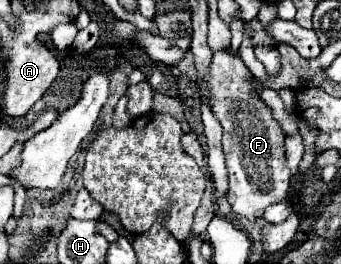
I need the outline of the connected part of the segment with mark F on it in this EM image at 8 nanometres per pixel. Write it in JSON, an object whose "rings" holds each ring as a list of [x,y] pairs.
{"rings":[[[216,51],[208,83],[212,89],[210,107],[224,129],[222,149],[226,155],[230,183],[228,203],[234,213],[254,221],[256,217],[262,217],[268,205],[278,203],[288,195],[292,175],[286,167],[284,155],[286,135],[282,125],[274,119],[272,109],[258,97],[258,93],[254,93],[252,73],[240,57],[230,55],[228,51]]]}

